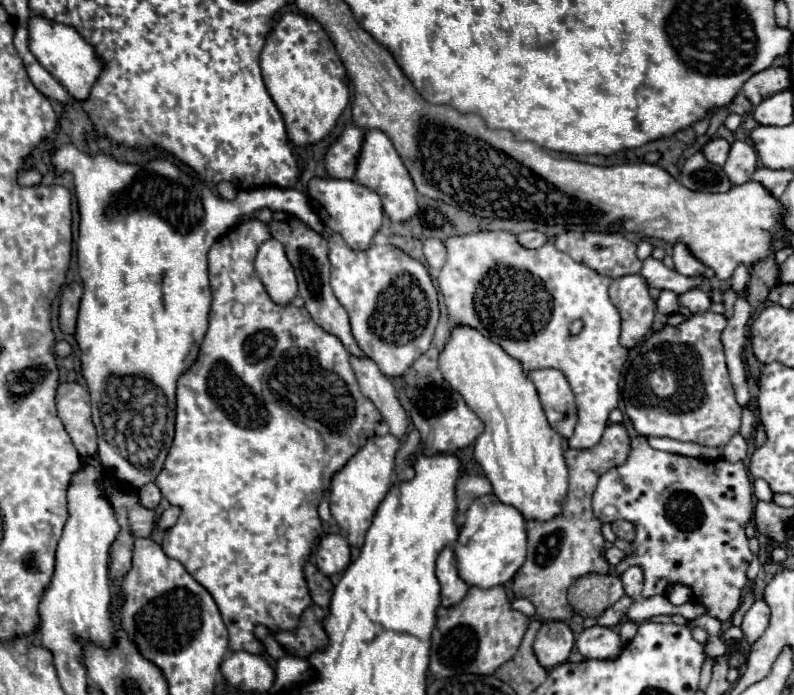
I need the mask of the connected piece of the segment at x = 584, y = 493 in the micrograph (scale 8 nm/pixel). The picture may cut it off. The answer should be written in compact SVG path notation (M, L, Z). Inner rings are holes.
M608 424L604 434L602 434L602 440L592 446L592 448L586 448L586 450L574 450L574 448L568 448L564 452L566 456L566 466L568 466L568 480L570 480L570 486L568 486L568 496L564 500L564 512L560 516L556 516L554 520L548 520L548 522L526 522L526 534L528 534L528 554L526 554L526 562L524 566L514 574L514 582L512 582L512 592L516 598L526 598L534 604L536 608L536 616L540 620L570 620L574 616L574 610L572 606L568 604L566 600L566 592L568 588L572 586L572 582L584 574L590 574L590 572L598 572L598 574L606 574L608 568L600 568L600 566L594 566L594 560L600 558L602 550L604 550L604 536L600 532L600 526L602 522L594 516L592 512L592 494L594 494L594 488L600 480L602 474L606 474L608 470L616 468L616 466L622 466L628 458L628 450L630 450L630 438L624 430L622 424Z

